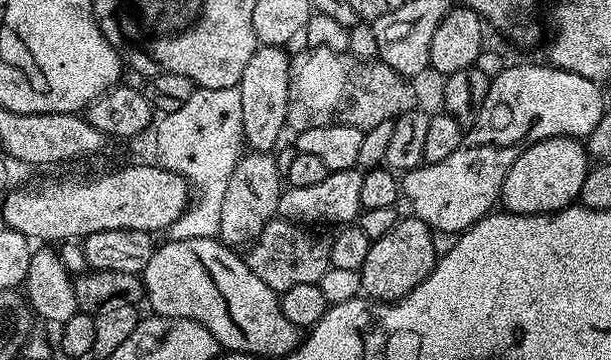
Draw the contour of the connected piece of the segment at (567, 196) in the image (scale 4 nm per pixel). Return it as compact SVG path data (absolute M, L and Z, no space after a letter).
M569 135L552 137L534 143L508 169L500 203L511 215L549 215L551 211L562 211L579 202L578 194L584 185L588 170L588 151L577 138Z

